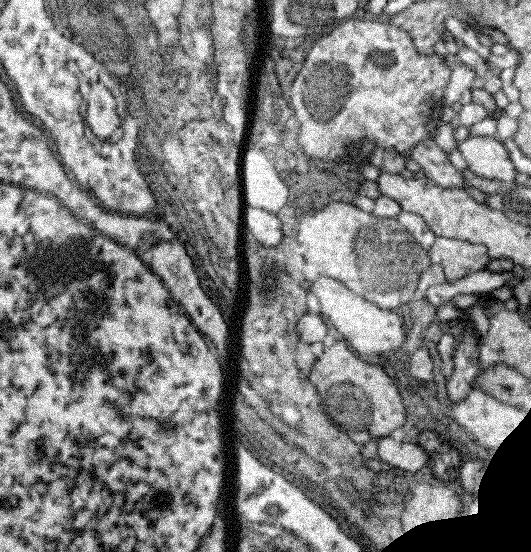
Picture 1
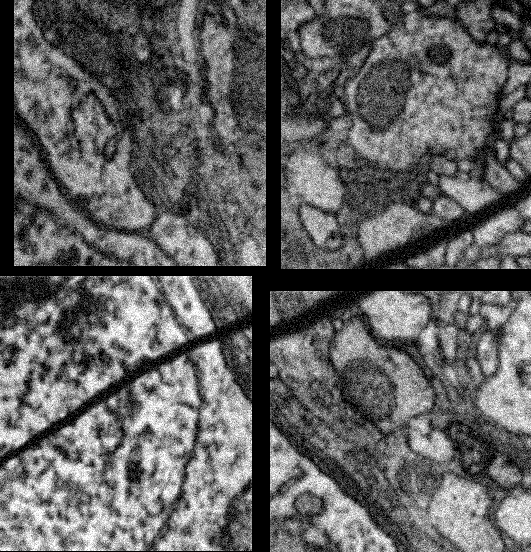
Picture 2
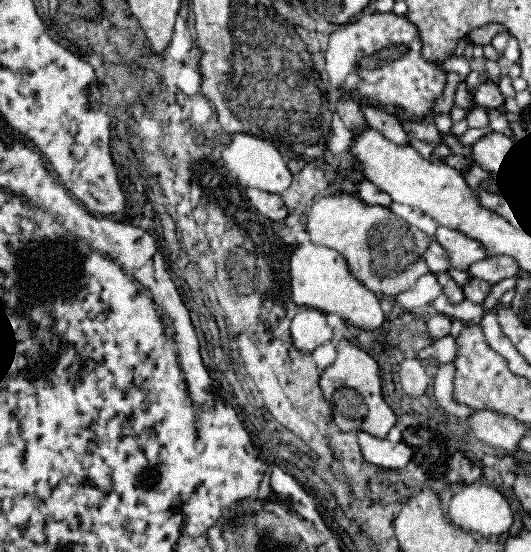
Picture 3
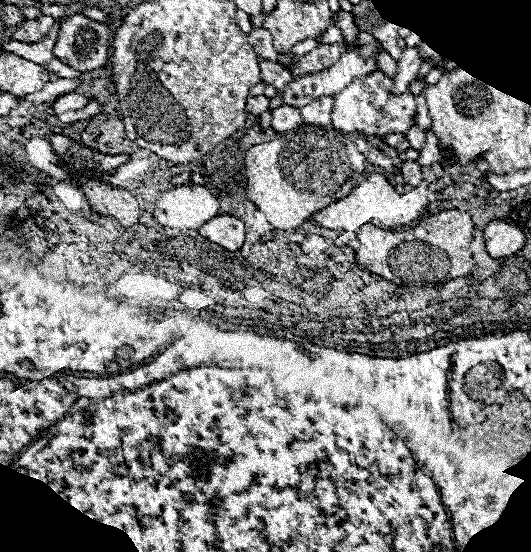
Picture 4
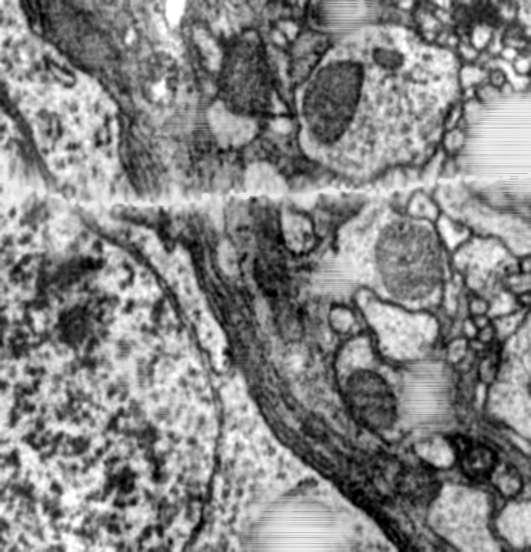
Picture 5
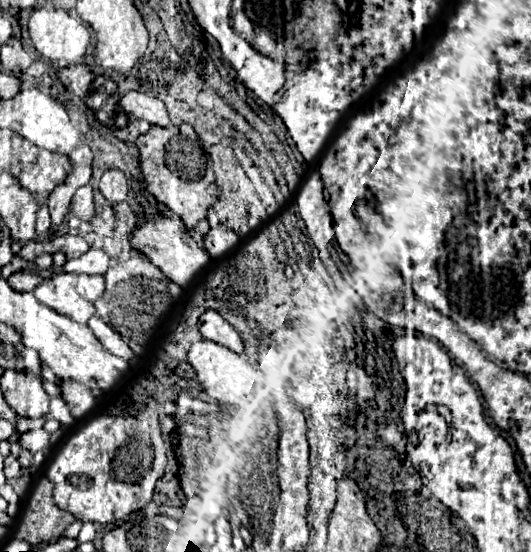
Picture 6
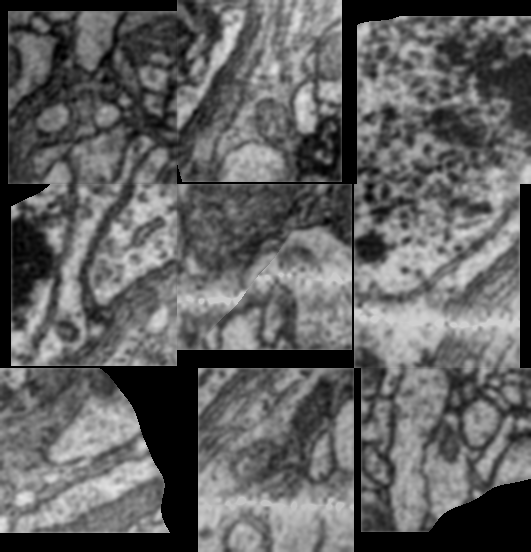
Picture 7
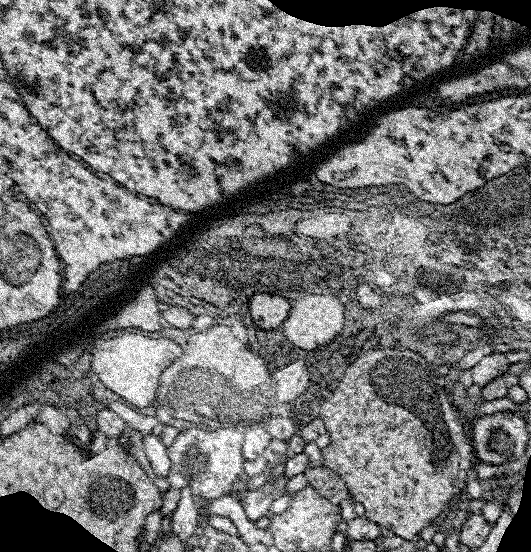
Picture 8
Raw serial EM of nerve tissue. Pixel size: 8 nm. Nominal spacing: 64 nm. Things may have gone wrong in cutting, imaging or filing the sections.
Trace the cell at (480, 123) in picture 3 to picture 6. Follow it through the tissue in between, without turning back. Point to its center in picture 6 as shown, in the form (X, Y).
(32, 440)

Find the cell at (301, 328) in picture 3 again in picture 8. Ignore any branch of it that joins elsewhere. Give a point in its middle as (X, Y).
(178, 317)

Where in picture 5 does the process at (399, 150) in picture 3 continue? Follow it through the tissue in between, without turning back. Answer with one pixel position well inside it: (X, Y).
(523, 240)

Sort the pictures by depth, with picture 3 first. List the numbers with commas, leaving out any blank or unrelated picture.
3, 7, 6, 1, 2, 5, 4, 8

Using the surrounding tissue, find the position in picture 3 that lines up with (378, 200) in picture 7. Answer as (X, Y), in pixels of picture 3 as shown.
(109, 453)

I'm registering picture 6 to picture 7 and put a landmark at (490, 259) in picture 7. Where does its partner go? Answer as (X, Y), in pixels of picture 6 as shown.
(312, 209)

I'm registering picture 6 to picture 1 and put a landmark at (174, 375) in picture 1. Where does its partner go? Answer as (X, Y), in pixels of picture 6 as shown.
(383, 176)

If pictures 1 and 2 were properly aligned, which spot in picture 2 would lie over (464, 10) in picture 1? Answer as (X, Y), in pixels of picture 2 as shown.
(517, 5)

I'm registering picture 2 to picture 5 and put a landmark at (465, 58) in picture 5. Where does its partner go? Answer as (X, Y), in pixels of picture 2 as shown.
(514, 54)

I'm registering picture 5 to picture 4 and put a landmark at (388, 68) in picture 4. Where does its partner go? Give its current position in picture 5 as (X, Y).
(530, 262)

